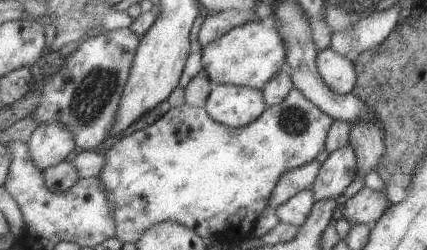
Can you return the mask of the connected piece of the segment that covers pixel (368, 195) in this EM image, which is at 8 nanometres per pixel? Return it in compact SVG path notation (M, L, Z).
M361 188L342 205L342 216L350 224L373 223L389 204L386 193L381 190Z

